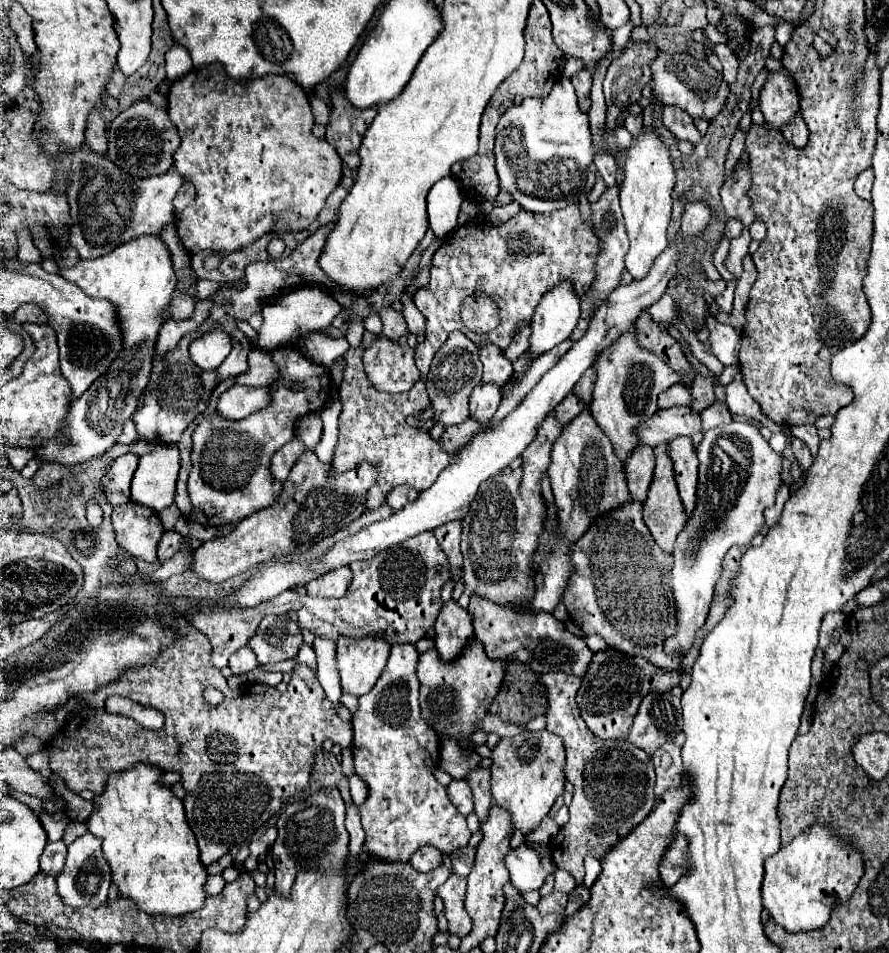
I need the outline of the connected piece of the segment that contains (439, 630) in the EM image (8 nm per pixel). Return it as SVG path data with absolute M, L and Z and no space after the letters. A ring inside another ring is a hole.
M454 599L442 605L442 611L436 619L434 629L436 629L436 635L434 635L436 649L444 663L454 661L474 633L470 613L462 609Z

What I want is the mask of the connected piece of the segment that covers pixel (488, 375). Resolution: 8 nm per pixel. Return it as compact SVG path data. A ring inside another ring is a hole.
M486 345L480 349L480 361L484 365L484 375L482 375L482 383L496 383L496 385L504 385L514 369L512 363L504 357L502 349L494 347L494 345Z

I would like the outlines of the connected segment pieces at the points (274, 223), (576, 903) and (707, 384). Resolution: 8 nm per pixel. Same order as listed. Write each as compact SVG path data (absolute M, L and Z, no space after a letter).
M212 63L212 65L192 69L184 77L172 81L170 91L168 91L168 115L170 115L172 123L178 127L180 139L182 139L178 151L174 153L174 165L180 171L180 175L184 175L196 187L196 199L184 211L176 211L176 221L174 221L178 237L180 237L180 241L182 241L182 245L188 253L200 253L200 251L206 251L206 249L210 249L214 253L234 253L234 251L246 249L248 245L252 245L262 235L266 235L270 231L276 231L276 229L282 229L282 233L284 231L302 231L318 217L318 213L322 211L322 207L326 203L326 197L340 183L342 159L338 157L334 147L330 143L326 143L326 139L314 137L314 133L312 133L314 117L312 117L308 97L306 97L304 89L286 75L266 75L266 77L260 77L260 79L236 81L236 79L228 77L228 73L224 71L224 67L220 63Z
M578 885L572 893L570 893L570 899L568 899L568 905L566 905L566 915L572 915L576 913L588 899L588 889L584 885Z
M698 373L696 379L694 379L694 385L692 385L690 393L692 393L692 405L690 407L696 407L696 409L710 407L716 401L716 395L714 395L714 379L706 379L706 377L702 377Z

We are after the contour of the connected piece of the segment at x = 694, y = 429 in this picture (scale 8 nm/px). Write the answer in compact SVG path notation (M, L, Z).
M670 407L658 411L650 421L638 427L638 437L644 445L656 447L658 443L668 443L674 437L690 437L702 431L700 413L690 407Z

